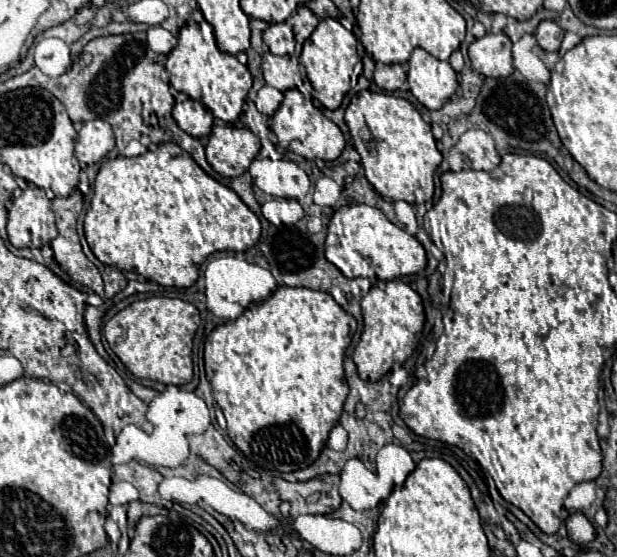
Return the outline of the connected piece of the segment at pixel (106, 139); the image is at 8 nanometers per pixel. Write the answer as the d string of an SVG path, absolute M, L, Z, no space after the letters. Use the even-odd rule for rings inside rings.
M93 119L83 125L75 143L75 157L81 163L97 163L115 147L115 135L107 121Z

